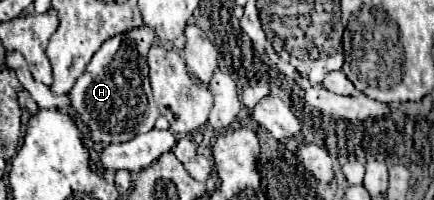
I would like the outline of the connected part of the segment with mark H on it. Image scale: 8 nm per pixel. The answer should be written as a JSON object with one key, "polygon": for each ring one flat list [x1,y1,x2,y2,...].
{"polygon":[[139,26,127,30,127,34,117,34,103,42,95,52,87,70,77,78,69,96,73,108,83,116,83,122,91,130,91,138,99,144,119,144,135,138,137,134,149,132,159,118,157,104,149,86,149,66,147,52,157,40,155,30,149,26]]}

